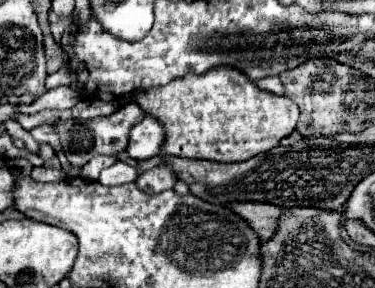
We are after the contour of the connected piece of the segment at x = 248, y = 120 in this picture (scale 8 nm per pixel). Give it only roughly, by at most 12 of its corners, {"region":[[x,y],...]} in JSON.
{"region":[[190,70],[136,102],[162,154],[242,162],[300,116],[242,70]]}

